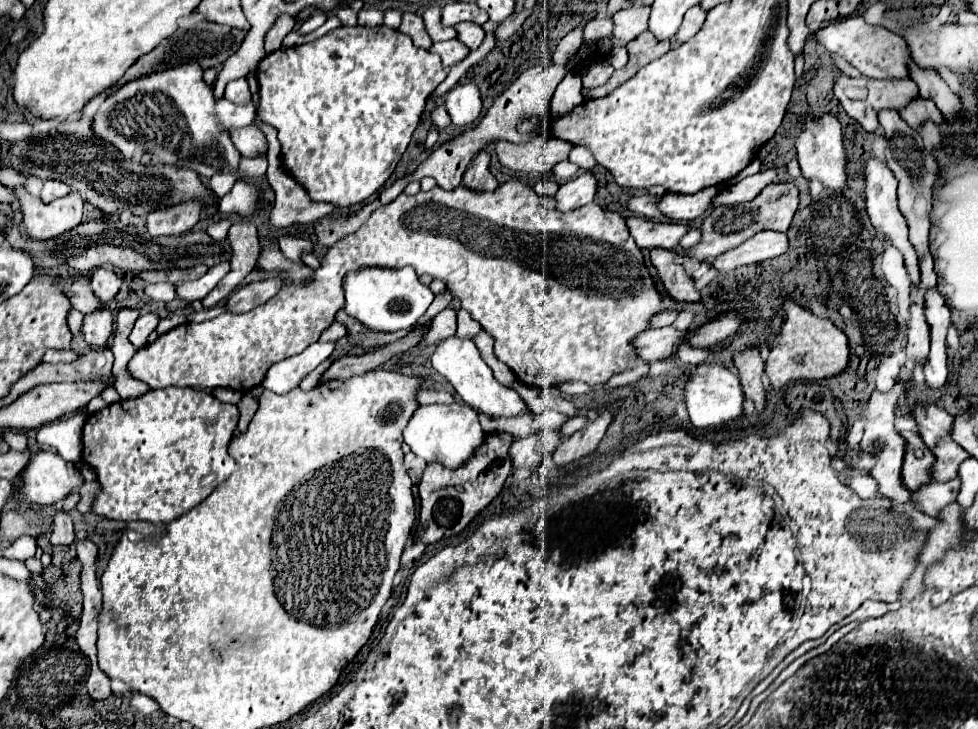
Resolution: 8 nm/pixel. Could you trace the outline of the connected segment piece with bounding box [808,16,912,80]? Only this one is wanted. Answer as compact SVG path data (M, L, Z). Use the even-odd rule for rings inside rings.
M850 16L842 22L832 22L830 26L818 28L808 38L822 44L828 52L842 56L868 78L884 78L884 80L910 78L910 72L906 72L906 64L910 64L912 56L906 40L900 34L894 34L882 26L868 26L862 16Z

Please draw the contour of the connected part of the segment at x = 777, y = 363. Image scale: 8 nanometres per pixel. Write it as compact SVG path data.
M796 302L784 304L784 324L780 334L770 340L770 356L766 360L766 376L774 390L782 390L792 382L818 382L838 376L848 368L850 346L846 334L830 320L818 318Z

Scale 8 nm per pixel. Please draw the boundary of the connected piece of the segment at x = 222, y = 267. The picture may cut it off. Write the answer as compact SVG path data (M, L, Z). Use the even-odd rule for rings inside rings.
M224 261L216 266L212 266L204 276L200 276L194 282L182 282L176 284L178 288L178 296L184 300L202 300L206 294L212 292L212 288L224 278L230 270L230 261Z

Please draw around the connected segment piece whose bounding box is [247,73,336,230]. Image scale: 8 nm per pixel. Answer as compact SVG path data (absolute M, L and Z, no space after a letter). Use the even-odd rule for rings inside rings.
M250 74L247 77L247 81L256 109L254 123L259 126L264 134L266 134L266 139L269 142L268 156L266 156L266 160L268 160L268 172L266 172L266 176L268 176L270 186L272 186L274 192L276 192L276 202L274 202L274 208L270 210L270 220L268 220L268 222L270 222L270 228L272 228L272 230L282 230L282 228L288 228L288 226L292 226L292 224L310 224L310 222L314 222L314 220L320 220L320 218L332 214L332 212L336 210L334 204L310 200L310 196L304 192L304 188L300 188L300 186L296 184L296 180L292 180L292 176L286 176L286 172L282 172L282 160L280 160L281 146L277 137L277 130L274 127L269 127L270 125L262 124L257 120L260 95L256 74Z

